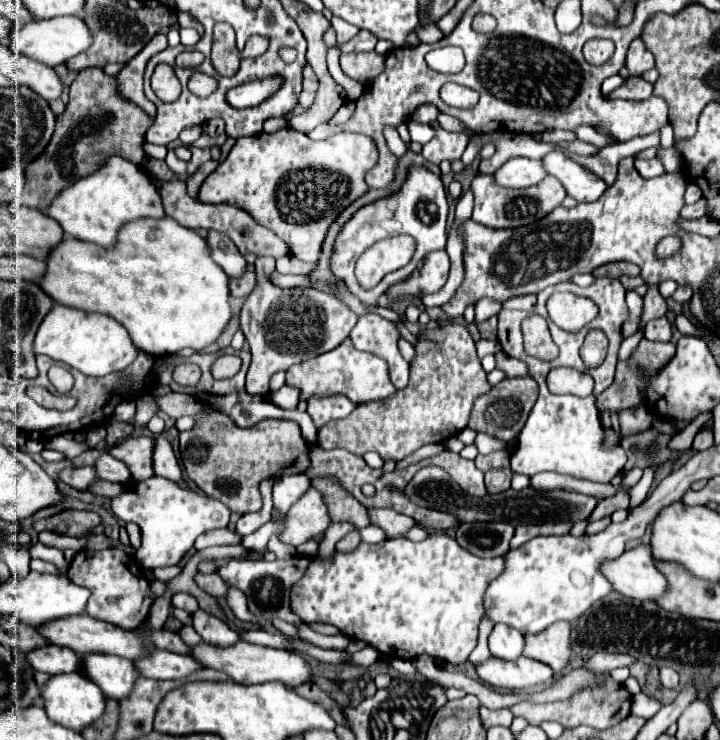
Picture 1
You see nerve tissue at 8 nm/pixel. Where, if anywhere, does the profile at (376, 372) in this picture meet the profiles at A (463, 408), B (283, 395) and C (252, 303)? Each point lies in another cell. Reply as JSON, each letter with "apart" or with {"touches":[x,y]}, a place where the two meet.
{"A":{"touches":[377,399]},"B":{"touches":[295,388]},"C":{"touches":[317,355]}}

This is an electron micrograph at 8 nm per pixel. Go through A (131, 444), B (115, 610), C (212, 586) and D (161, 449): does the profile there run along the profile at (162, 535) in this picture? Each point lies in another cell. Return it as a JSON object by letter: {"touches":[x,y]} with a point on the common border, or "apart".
{"A":{"touches":[143,479]},"B":{"touches":[138,564]},"C":"apart","D":{"touches":[167,478]}}

